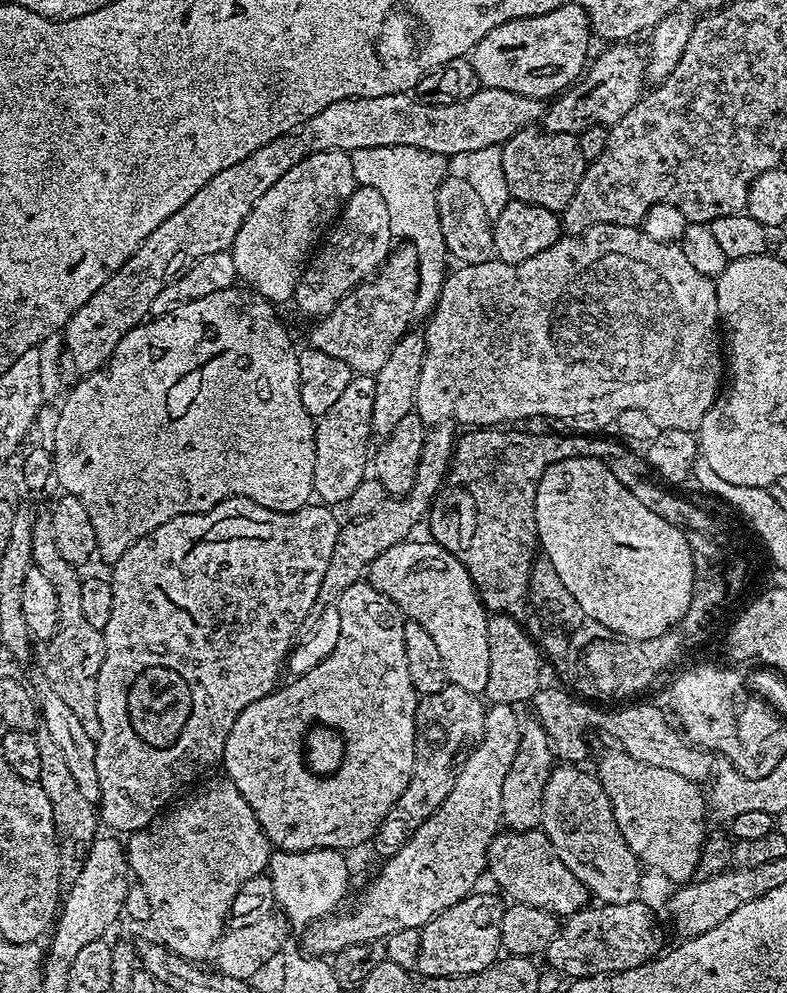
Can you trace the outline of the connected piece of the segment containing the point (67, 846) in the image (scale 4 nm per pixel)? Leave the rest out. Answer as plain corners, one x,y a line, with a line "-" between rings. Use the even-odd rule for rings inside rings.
47,734
39,737
40,753
42,754
42,774
39,785
50,798
50,806
54,810
54,826
56,827
56,841
60,847
60,886
68,890
77,881
82,866
86,865
87,855
90,854
92,843
98,837
98,808
90,798
78,790
78,782
74,782
70,774
68,763
62,750
54,746
54,742

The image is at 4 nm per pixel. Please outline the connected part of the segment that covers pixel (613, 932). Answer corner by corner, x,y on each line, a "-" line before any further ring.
641,902
630,904
606,904
585,906
580,912
567,917
559,925
554,942
550,942
546,953
547,963
562,972
565,977
606,976
610,972
625,972
634,966
642,966
661,951
660,932
656,929
656,916

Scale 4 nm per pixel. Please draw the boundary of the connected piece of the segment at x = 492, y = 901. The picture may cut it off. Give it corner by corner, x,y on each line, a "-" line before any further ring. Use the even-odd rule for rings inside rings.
495,891
492,892
473,892
462,898
462,902
442,910
442,914
420,929
422,950
418,952
416,972
421,977
478,974
478,970
486,970
496,961
502,952
500,931
506,904

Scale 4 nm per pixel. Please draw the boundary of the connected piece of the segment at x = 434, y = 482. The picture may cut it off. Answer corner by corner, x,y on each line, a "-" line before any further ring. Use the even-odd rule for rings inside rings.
445,422
431,425
425,431
422,454
418,458
418,470
414,478
414,486
403,498
392,498
383,508
374,510
372,516
364,516
360,520
349,519
341,527
338,542
334,542
334,554
330,554
330,566
326,566
326,578
322,578
322,590
318,590
317,605
335,605
336,600
349,586
361,583
365,579
368,565
378,558
390,546
401,544
413,535
416,523
427,517
432,501
437,499
440,487
445,487
450,465
454,460
454,449
458,439
457,433
452,433
453,425

